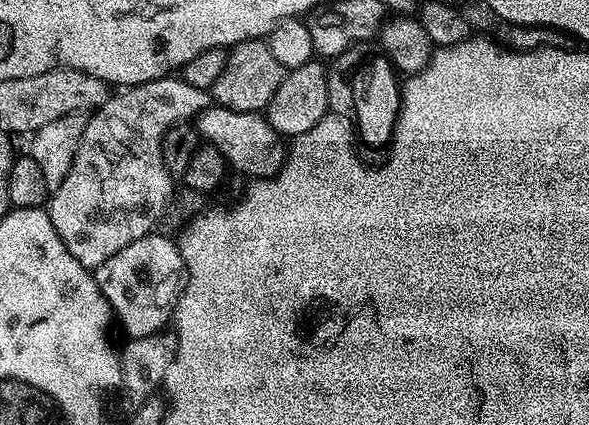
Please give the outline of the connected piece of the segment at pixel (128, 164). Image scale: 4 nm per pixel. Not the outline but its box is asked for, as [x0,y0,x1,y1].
[48,75,212,270]

